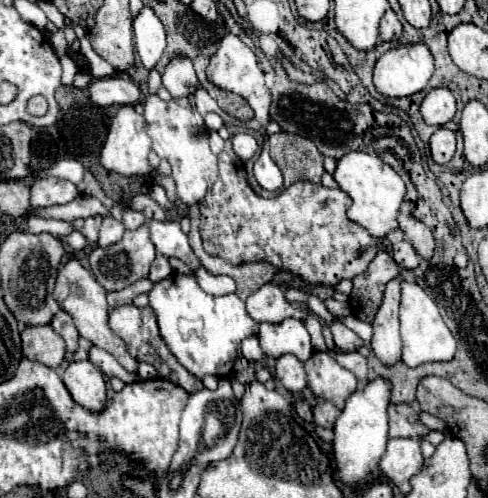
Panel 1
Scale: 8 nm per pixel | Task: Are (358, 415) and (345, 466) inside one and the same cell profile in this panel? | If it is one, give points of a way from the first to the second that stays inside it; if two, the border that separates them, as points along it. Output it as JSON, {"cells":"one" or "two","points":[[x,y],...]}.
{"cells":"one","points":[[361,442]]}

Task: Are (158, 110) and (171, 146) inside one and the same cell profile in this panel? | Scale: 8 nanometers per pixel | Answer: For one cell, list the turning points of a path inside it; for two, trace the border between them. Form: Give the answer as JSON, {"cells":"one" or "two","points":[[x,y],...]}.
{"cells":"one","points":[[164,128]]}

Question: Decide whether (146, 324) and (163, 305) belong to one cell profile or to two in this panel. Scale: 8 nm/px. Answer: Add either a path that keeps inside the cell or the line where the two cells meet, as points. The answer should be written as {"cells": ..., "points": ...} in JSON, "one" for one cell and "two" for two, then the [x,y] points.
{"cells":"two","points":[[149,307],[154,311],[160,336],[162,336],[162,340],[170,349],[170,352],[174,354],[176,360],[190,374],[193,374],[202,381]]}

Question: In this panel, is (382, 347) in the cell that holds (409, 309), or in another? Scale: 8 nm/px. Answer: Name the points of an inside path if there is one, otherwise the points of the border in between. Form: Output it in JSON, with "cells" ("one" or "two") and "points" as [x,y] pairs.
{"cells":"two","points":[[401,361],[403,342],[401,339],[401,332],[399,329],[399,305],[401,298],[400,284],[403,281]]}

